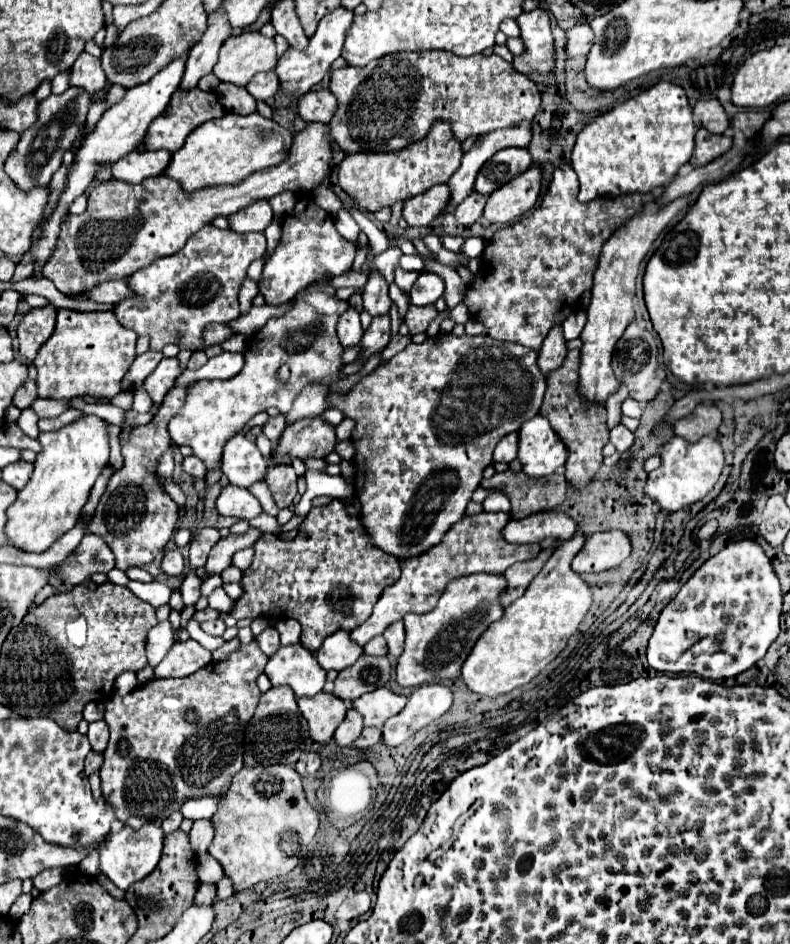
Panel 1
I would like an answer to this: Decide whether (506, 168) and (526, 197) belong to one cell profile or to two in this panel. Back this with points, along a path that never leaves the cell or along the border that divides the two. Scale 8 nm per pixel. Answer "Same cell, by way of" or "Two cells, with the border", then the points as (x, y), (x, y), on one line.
Two cells, with the border (487, 197), (494, 190), (505, 186), (510, 180), (517, 178), (520, 174), (524, 174), (533, 165)

